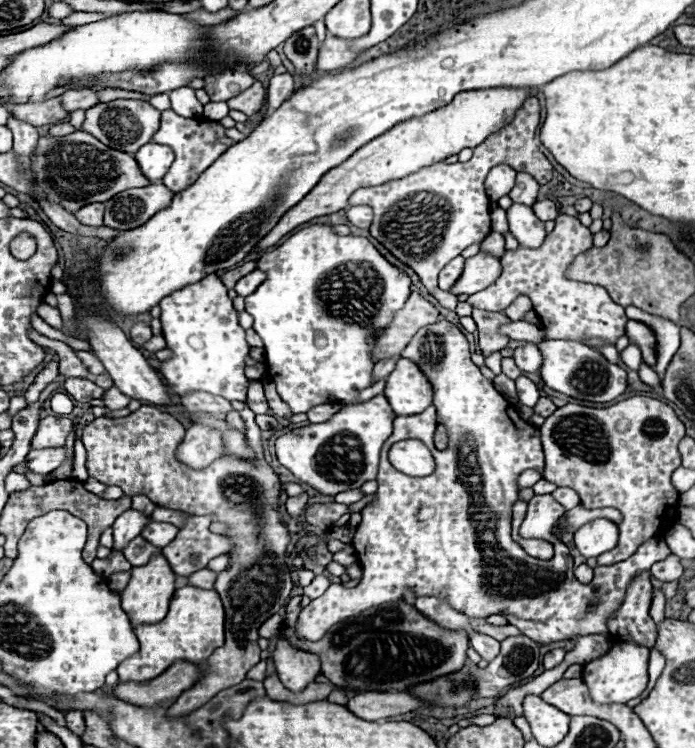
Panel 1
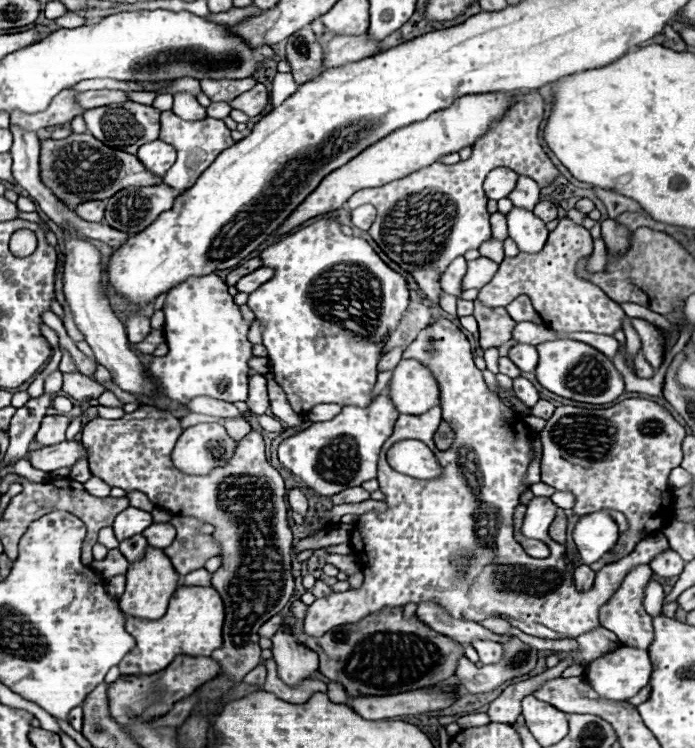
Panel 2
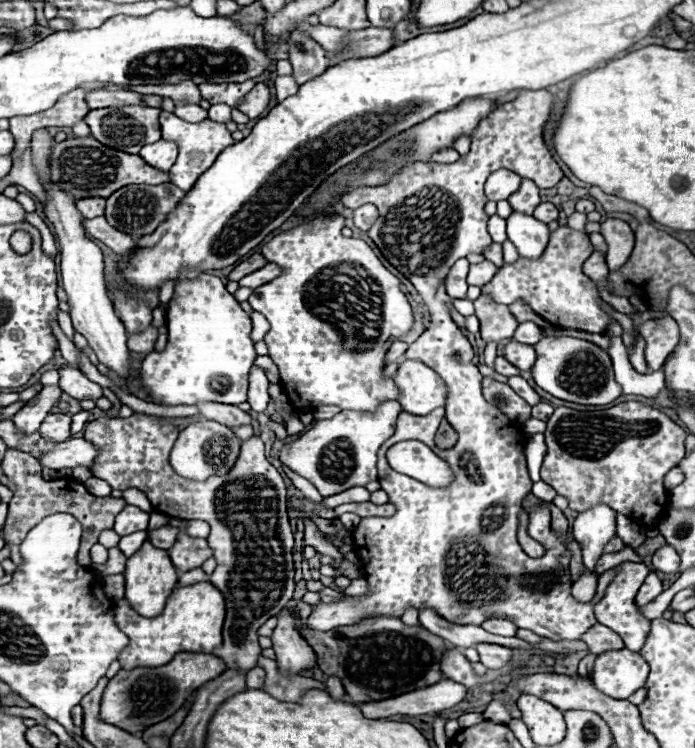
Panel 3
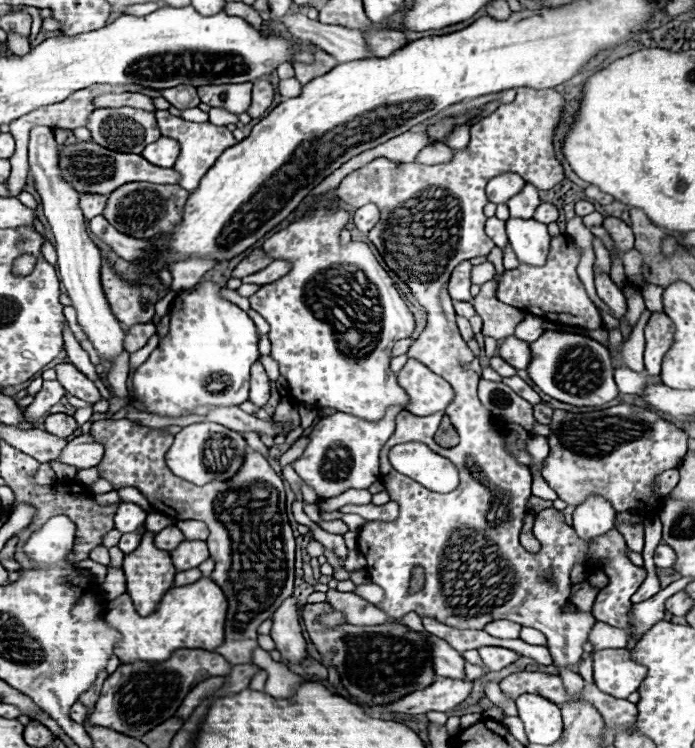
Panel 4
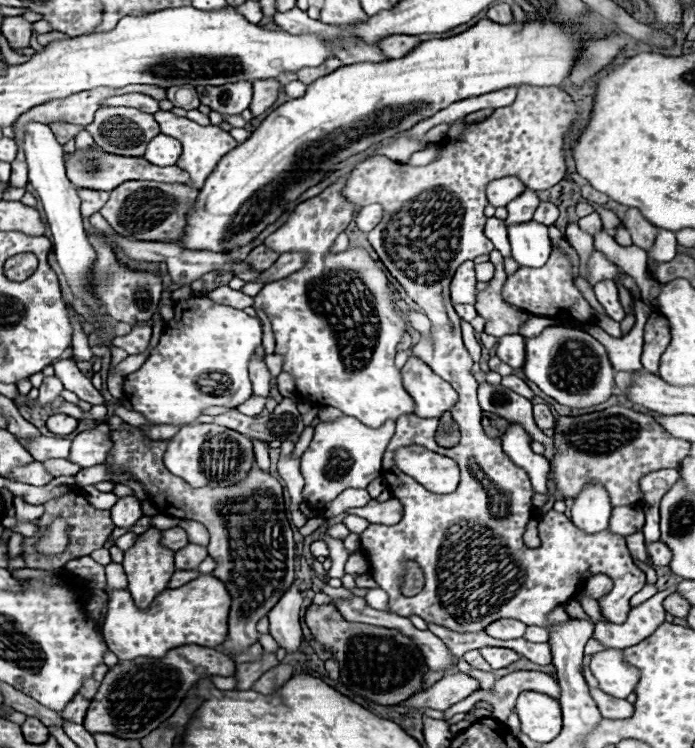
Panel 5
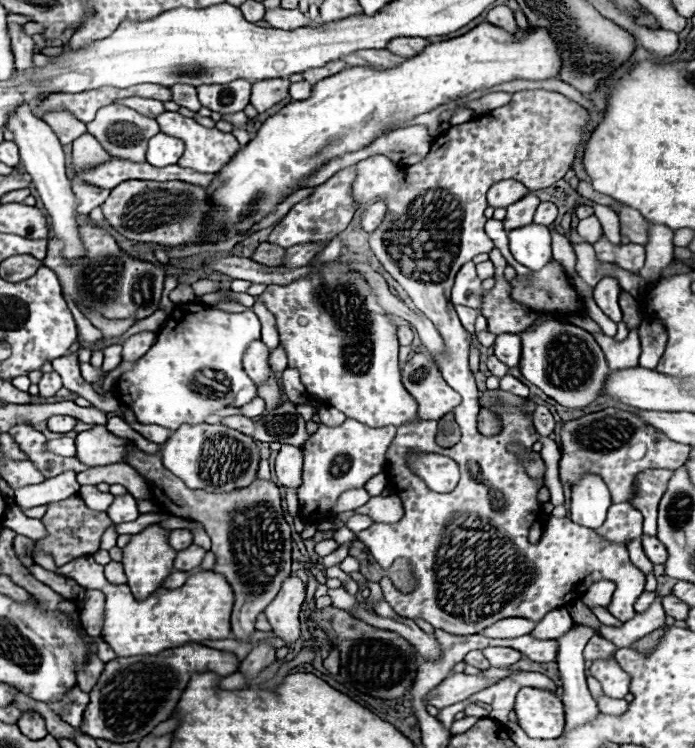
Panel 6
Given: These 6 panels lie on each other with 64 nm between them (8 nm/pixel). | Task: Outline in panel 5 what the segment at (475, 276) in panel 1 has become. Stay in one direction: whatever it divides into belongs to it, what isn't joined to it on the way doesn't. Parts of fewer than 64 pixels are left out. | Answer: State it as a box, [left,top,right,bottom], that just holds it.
[476,262,494,282]

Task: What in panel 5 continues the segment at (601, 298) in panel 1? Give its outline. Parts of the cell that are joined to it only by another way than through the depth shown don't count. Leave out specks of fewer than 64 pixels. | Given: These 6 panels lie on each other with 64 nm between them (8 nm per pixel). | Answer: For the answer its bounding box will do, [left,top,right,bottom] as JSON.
[502,252,594,322]

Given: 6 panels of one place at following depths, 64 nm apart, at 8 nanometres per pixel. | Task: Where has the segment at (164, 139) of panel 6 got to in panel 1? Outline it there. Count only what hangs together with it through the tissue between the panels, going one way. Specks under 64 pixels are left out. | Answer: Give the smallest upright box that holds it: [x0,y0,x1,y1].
[134,142,174,182]

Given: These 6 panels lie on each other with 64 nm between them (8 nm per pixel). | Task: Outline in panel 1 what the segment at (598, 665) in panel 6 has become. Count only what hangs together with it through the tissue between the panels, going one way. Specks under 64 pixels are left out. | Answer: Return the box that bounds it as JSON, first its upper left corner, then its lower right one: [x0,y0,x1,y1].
[582,642,650,704]

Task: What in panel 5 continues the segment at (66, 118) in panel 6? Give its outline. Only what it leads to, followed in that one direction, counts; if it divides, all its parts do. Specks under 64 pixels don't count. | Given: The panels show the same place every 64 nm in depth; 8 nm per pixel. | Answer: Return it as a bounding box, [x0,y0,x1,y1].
[48,120,84,144]

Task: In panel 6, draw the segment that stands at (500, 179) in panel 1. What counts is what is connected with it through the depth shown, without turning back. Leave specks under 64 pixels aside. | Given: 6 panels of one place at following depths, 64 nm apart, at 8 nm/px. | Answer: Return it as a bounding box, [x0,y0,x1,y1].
[488,180,530,208]

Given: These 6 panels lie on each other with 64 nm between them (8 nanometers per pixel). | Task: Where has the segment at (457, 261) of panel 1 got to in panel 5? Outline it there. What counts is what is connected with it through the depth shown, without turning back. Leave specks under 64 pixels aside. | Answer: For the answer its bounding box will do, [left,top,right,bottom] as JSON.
[450,260,478,306]

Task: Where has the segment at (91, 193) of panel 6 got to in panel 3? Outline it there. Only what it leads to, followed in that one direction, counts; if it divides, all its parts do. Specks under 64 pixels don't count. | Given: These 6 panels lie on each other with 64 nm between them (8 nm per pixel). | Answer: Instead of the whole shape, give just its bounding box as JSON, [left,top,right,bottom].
[76,198,106,218]

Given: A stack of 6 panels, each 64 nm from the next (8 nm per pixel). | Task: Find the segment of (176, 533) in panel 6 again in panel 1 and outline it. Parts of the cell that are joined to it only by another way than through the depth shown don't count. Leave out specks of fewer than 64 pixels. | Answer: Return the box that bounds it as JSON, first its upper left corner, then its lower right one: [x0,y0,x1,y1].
[142,522,178,548]

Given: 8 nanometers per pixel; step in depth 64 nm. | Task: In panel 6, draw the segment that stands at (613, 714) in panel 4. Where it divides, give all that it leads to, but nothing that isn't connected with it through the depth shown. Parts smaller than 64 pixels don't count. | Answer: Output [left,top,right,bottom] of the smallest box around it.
[598,696,628,716]

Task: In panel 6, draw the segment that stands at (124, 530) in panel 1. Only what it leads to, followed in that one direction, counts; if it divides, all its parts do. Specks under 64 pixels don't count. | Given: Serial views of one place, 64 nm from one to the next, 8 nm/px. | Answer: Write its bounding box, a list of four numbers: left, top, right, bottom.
[106,494,140,524]

